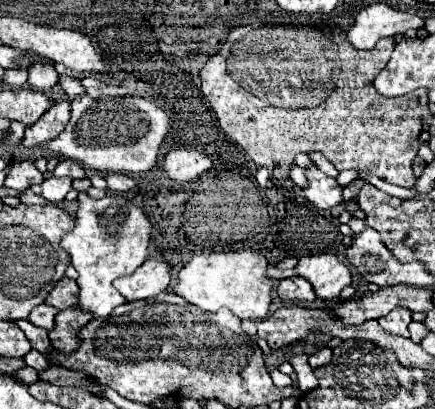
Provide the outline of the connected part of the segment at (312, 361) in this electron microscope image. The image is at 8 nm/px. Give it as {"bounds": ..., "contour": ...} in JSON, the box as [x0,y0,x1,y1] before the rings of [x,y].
{"bounds":[308,347,332,369],"contour":[[[323,347],[308,358],[308,363],[313,369],[330,363],[332,359],[332,349],[329,347]]]}

